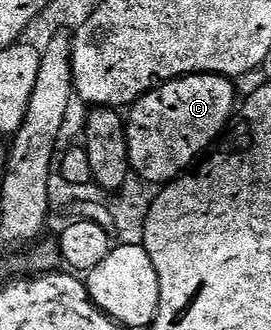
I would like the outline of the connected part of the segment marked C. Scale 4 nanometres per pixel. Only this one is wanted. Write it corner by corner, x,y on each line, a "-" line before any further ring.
190,73
187,77
164,81
144,93
130,106
125,121
132,170
136,174
139,172
145,180
152,181
155,187
188,172
218,139
231,112
234,109
236,112
235,85
232,78
220,77
217,73

